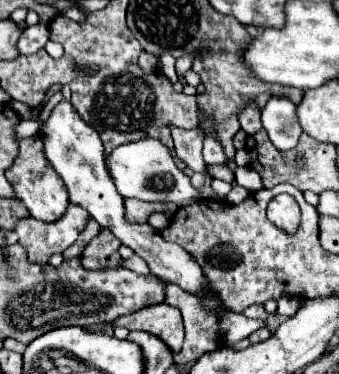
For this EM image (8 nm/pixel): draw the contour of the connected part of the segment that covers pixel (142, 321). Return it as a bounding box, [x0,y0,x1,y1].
[114,303,184,353]

